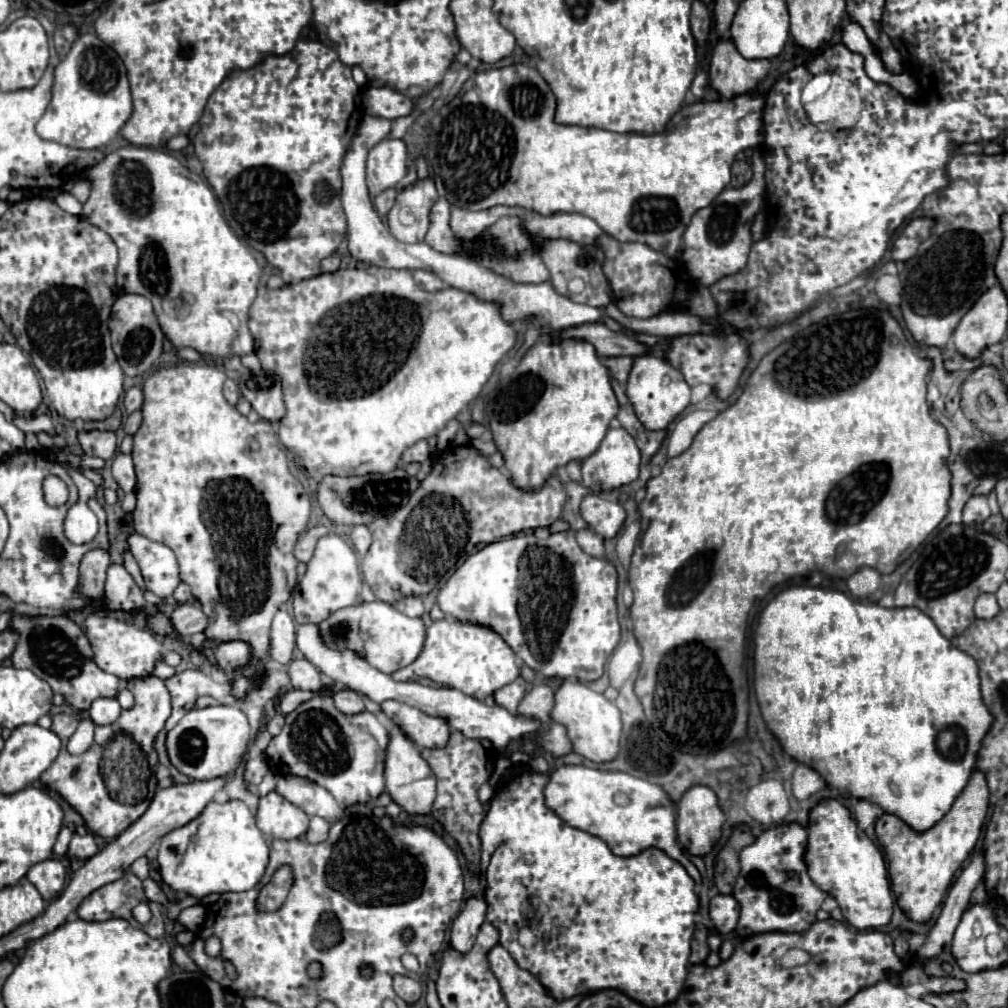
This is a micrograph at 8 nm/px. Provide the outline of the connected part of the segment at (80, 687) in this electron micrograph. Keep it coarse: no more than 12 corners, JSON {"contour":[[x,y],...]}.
{"contour":[[18,615],[14,667],[32,669],[76,709],[116,697],[64,615]]}

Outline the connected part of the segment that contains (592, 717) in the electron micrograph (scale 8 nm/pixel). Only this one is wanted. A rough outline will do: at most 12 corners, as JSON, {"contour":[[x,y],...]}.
{"contour":[[564,679],[550,719],[594,763],[618,755],[620,711]]}

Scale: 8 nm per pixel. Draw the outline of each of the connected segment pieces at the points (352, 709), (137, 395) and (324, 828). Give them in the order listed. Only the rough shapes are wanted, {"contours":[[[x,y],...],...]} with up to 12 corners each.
{"contours":[[[350,689],[334,691],[336,709],[344,715],[364,711],[364,699]],[[142,387],[128,389],[124,397],[126,413],[142,407]],[[312,817],[306,841],[322,843],[328,839],[330,823]]]}

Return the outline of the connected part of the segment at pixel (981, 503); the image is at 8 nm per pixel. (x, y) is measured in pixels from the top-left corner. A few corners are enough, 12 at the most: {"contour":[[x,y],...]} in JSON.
{"contour":[[986,495],[970,497],[962,523],[976,525],[990,517]]}

